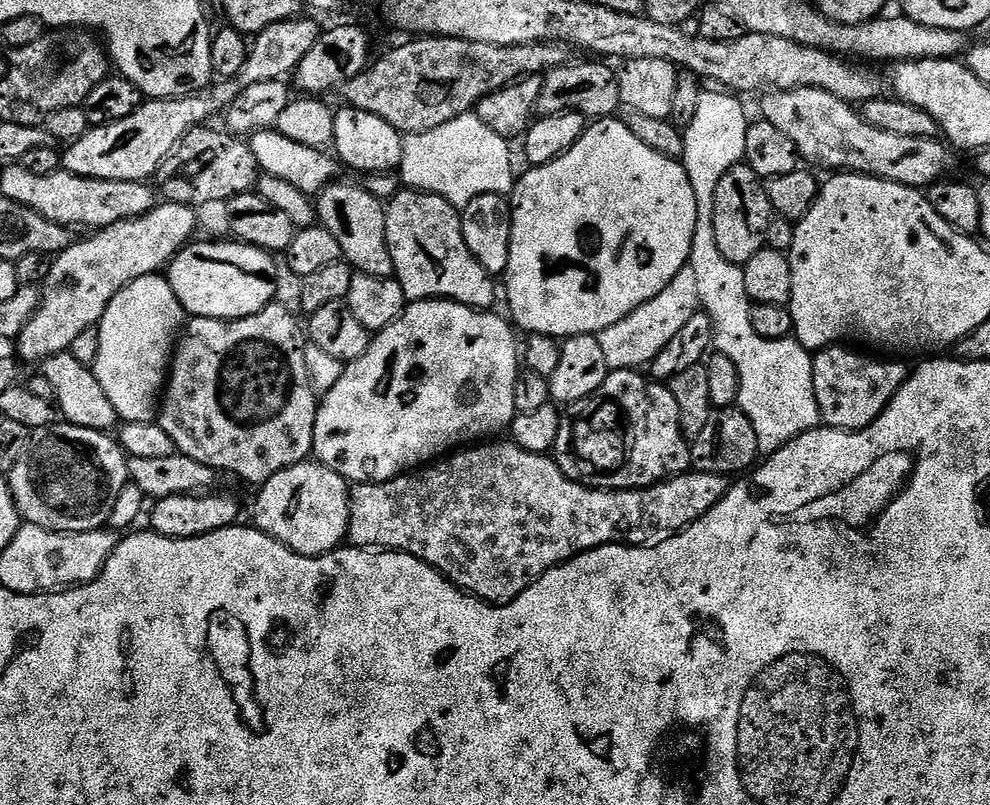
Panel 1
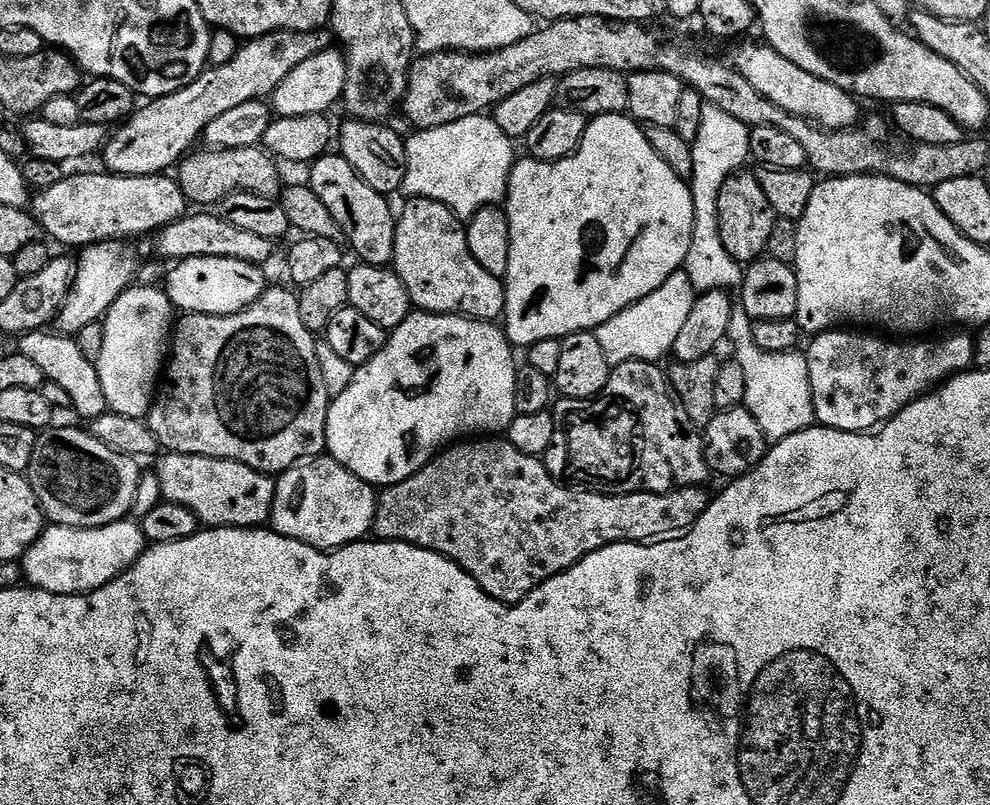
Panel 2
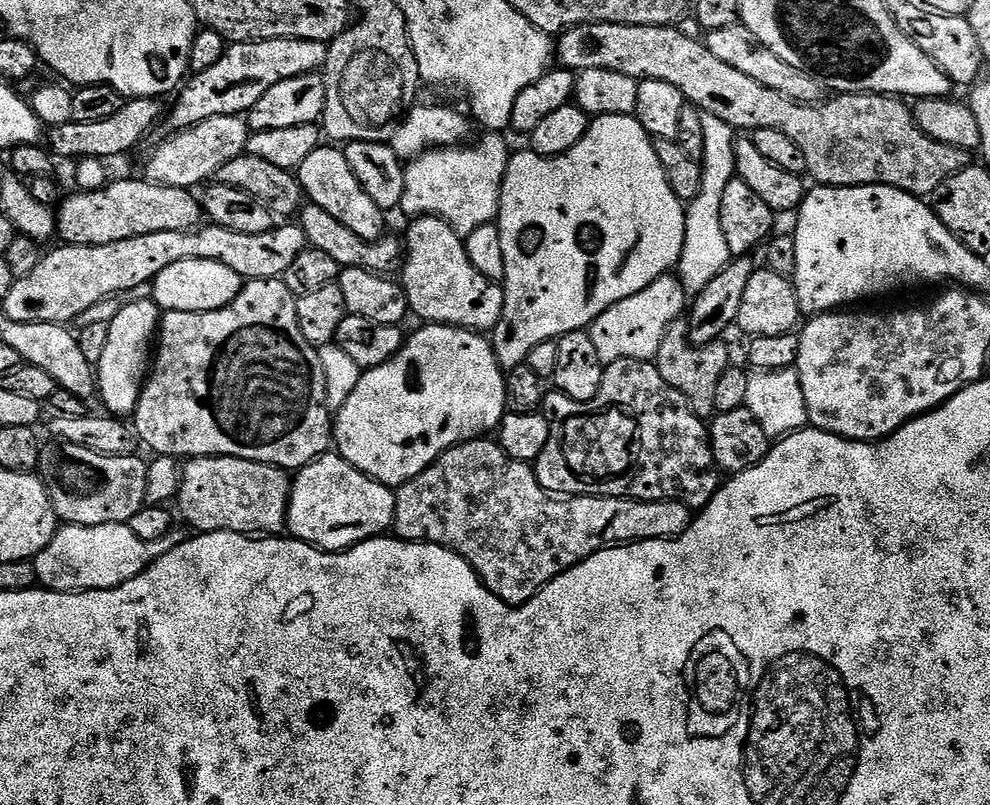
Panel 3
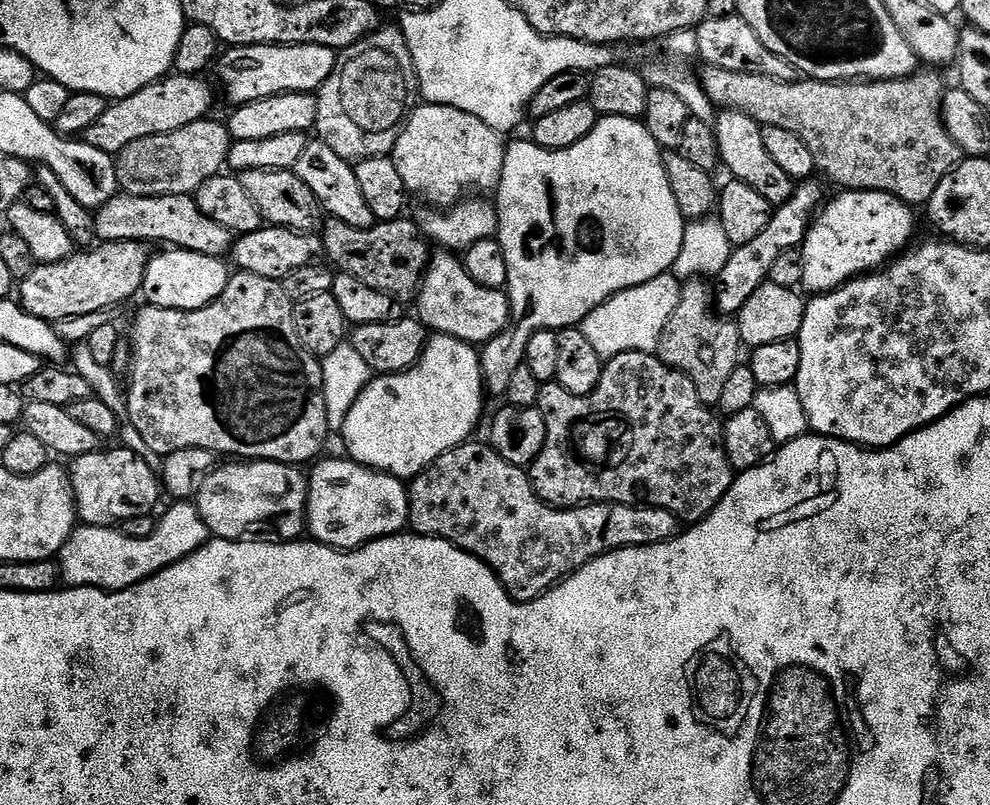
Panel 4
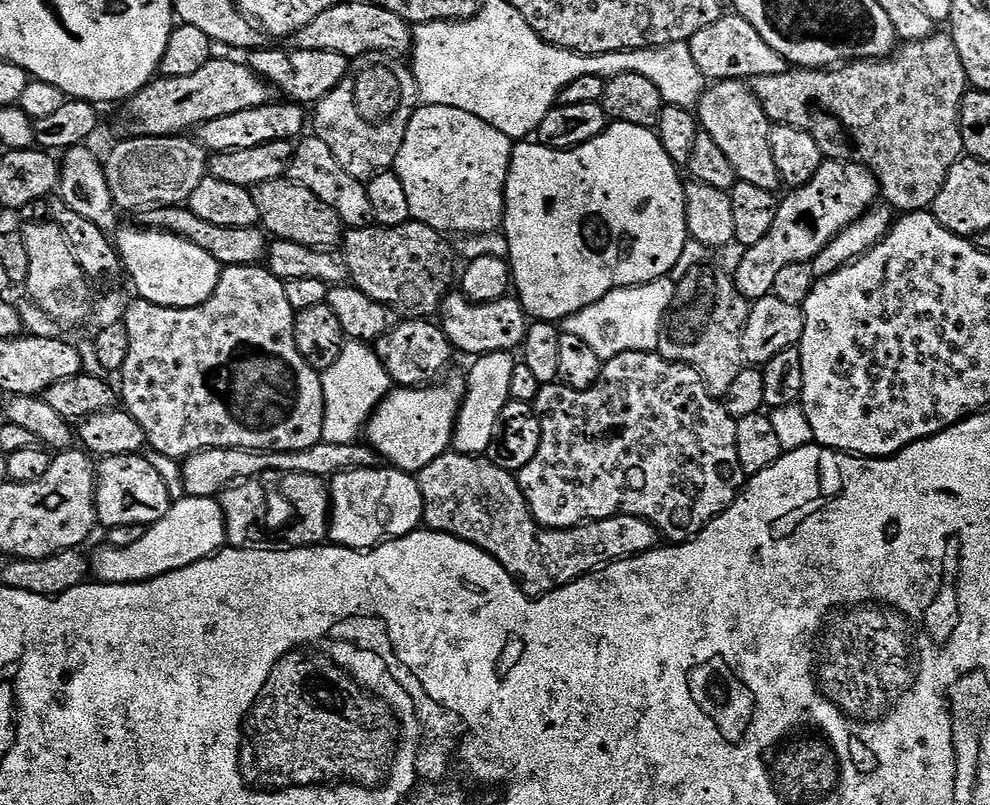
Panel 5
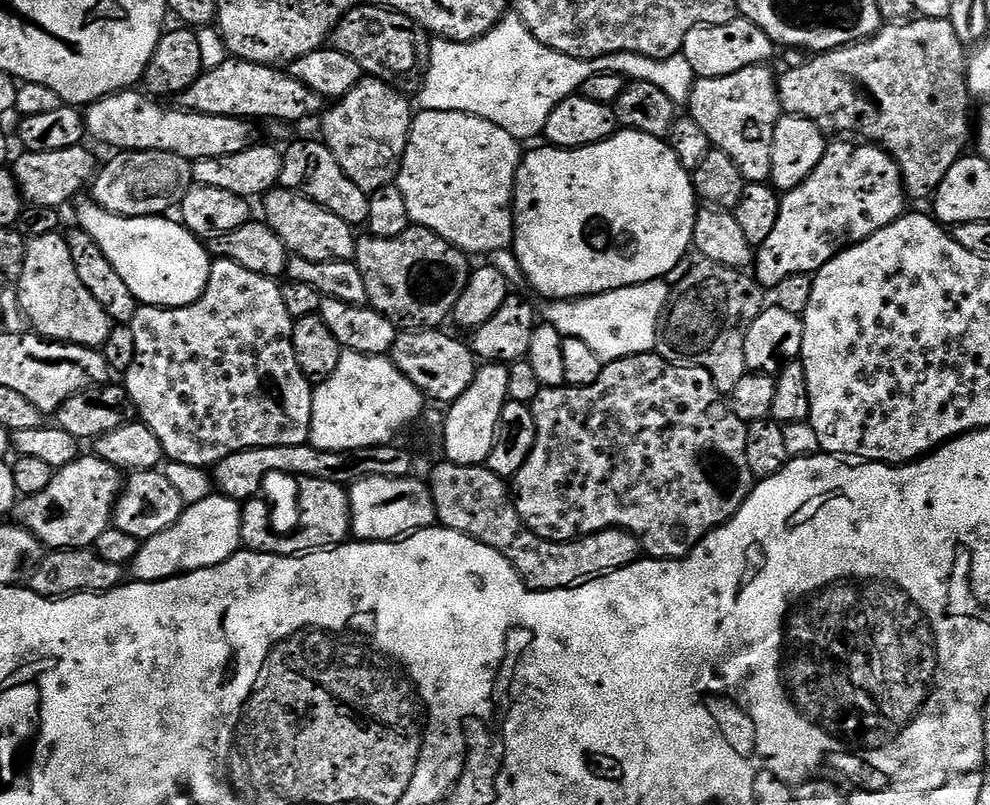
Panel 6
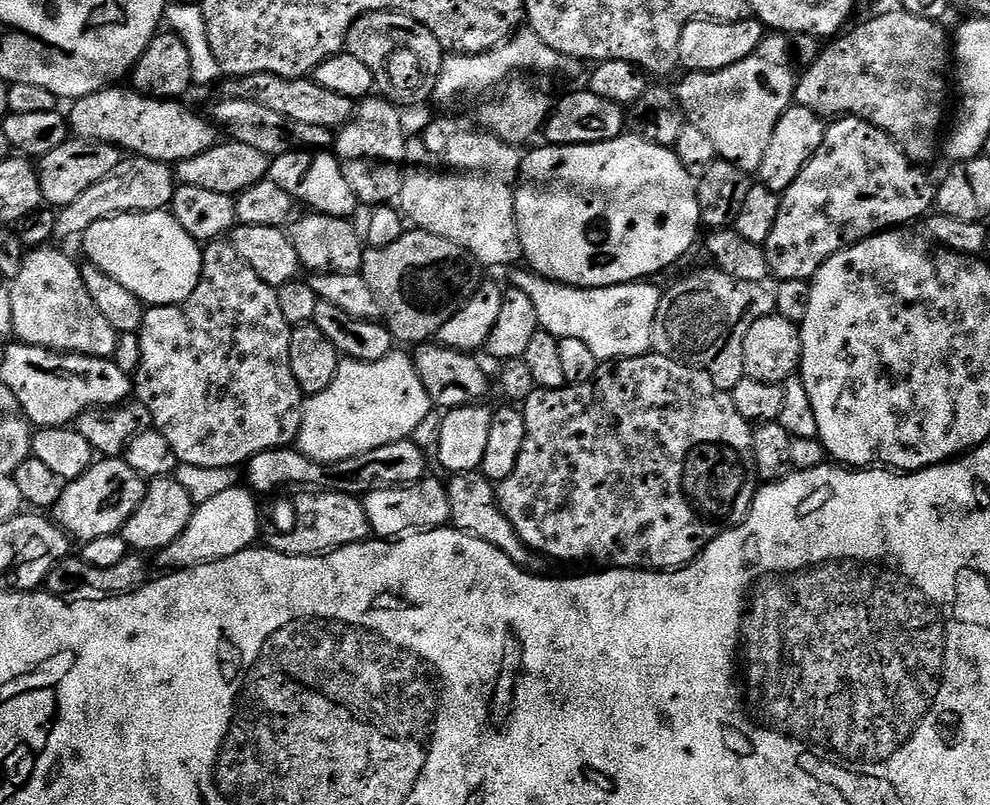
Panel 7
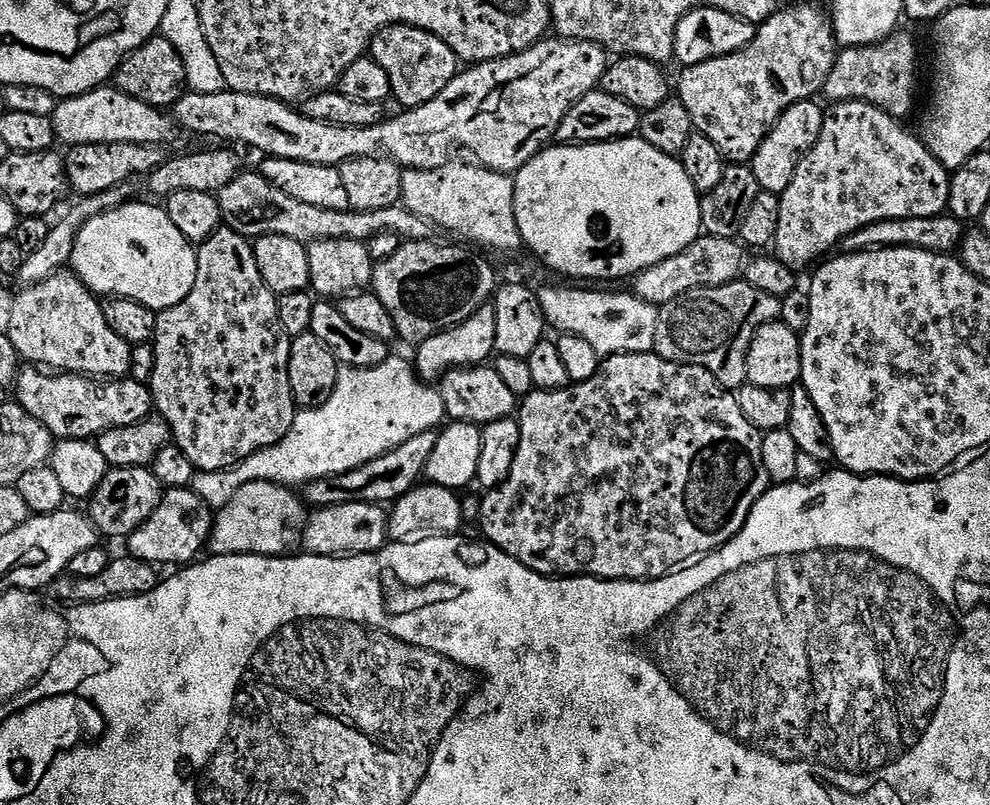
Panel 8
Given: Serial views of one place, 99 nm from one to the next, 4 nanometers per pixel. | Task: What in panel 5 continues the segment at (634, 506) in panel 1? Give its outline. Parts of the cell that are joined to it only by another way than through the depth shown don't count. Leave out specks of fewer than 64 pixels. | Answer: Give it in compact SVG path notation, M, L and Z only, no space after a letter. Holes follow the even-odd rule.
M449 450L434 458L434 462L427 464L419 472L418 479L424 507L423 527L434 532L445 532L478 546L486 554L494 557L519 584L520 589L533 598L542 596L545 592L552 592L556 588L565 588L567 584L582 579L589 572L595 572L605 564L651 552L662 540L656 526L649 520L623 514L590 520L573 528L544 528L532 516L520 489L519 479L513 473L502 470L502 466L494 466L494 462L487 458L467 456Z

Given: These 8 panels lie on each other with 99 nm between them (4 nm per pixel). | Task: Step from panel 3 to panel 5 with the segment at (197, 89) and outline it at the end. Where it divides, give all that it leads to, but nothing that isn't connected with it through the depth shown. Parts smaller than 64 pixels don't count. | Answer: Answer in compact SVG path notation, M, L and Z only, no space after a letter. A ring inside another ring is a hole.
M265 46L253 51L246 63L260 75L260 78L273 89L281 92L281 97L295 102L301 106L315 106L342 78L346 78L350 67L349 57L342 54L334 54L330 50L287 50Z

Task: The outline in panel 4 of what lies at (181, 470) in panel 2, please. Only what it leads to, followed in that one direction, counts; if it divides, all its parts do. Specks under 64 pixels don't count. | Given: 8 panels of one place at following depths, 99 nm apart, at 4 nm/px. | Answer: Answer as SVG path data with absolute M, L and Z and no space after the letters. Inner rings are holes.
M273 460L224 462L204 477L194 503L198 514L202 514L202 522L206 522L209 533L217 540L239 540L251 524L280 520L288 535L285 537L296 542L308 526L308 478L299 467Z

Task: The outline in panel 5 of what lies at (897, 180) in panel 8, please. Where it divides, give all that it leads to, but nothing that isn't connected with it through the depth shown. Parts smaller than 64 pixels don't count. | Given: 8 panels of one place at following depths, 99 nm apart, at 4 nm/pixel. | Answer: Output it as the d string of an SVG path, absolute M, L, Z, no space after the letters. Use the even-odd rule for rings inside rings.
M825 159L824 165L814 174L806 186L791 189L778 206L774 226L762 242L743 249L740 261L736 264L734 279L736 288L749 302L755 302L764 296L772 295L774 277L785 266L807 264L815 260L816 255L825 248L843 228L860 220L869 208L877 203L880 196L880 183L875 174L860 164L847 160Z

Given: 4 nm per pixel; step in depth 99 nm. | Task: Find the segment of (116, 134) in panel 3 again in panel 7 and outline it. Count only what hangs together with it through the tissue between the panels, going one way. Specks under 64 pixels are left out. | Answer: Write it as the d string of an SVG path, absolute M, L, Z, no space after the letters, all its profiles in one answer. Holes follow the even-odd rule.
M254 74L228 78L223 84L225 97L233 96L258 102L258 106L266 106L278 114L286 114L286 118L291 118L293 122L302 122L305 126L322 126L329 130L339 130L345 124L349 124L356 115L357 105L350 98L346 98L346 94L334 94L334 90L318 86L312 78L291 80L278 74Z

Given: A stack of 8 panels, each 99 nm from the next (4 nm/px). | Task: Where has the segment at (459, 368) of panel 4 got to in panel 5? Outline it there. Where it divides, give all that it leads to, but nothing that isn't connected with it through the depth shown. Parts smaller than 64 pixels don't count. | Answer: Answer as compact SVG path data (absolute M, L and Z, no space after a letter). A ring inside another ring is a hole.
M463 375L450 376L443 382L418 388L393 387L388 397L372 411L366 425L366 440L380 455L381 461L402 472L419 474L427 464L434 462L434 458L452 448L456 416L464 402L466 380Z

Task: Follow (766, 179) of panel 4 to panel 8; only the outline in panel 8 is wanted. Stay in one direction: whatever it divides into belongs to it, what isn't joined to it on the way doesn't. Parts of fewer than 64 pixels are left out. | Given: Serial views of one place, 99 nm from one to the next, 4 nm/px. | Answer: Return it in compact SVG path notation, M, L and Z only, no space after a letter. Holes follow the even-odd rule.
M812 4L781 7L765 24L757 27L756 37L742 50L684 68L681 71L678 98L690 113L693 129L710 138L725 161L748 164L754 154L758 154L758 146L762 146L774 122L778 122L787 108L794 106L794 102L811 100L823 93L826 78L830 78L830 70L834 70L837 51L836 31L825 9L823 12Z

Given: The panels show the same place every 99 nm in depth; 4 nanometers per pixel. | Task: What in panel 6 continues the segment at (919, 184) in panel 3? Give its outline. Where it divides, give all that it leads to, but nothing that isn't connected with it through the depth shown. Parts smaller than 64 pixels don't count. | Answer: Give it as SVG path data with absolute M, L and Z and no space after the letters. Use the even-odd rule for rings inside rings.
M909 18L903 22L888 22L881 27L879 32L866 40L859 40L856 44L847 44L841 48L835 48L829 52L821 52L808 58L805 64L800 64L797 68L792 68L789 72L779 73L778 76L778 101L781 109L787 115L801 116L807 120L813 120L825 134L832 132L853 132L853 137L864 142L871 142L881 148L885 148L896 160L896 165L900 167L900 173L904 175L904 191L907 199L927 201L932 193L946 178L950 166L958 162L960 157L965 155L967 146L970 144L970 112L968 116L968 56L966 46L954 34L954 26L949 20L929 20L927 18Z

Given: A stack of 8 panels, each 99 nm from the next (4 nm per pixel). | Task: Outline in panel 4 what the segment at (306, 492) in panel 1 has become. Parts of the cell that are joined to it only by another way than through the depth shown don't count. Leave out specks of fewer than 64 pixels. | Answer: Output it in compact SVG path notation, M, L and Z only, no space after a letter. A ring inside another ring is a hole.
M351 458L344 460L324 460L311 465L312 472L308 478L308 526L312 532L311 539L318 544L327 544L329 548L355 550L363 545L380 540L384 536L395 537L408 523L408 490L405 481L398 476L390 476L387 472L378 472L367 468L365 464L357 464Z

